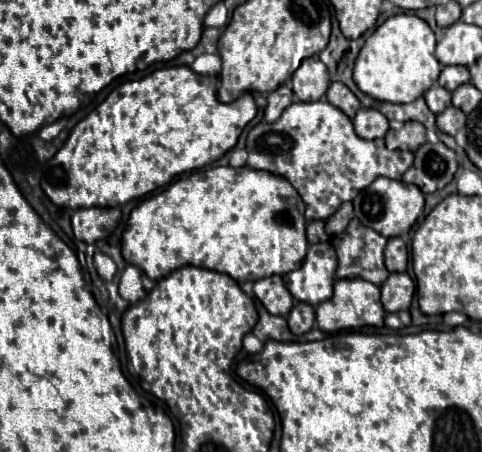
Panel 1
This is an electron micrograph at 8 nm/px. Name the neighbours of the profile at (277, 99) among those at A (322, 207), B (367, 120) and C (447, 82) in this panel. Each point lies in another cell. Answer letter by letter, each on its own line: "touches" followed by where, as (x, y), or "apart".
A: touches (280, 115)
B: apart
C: apart

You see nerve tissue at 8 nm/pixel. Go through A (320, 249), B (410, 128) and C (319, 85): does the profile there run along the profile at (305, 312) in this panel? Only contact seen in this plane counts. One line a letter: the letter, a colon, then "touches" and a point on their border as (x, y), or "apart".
A: touches (306, 302)
B: apart
C: apart

